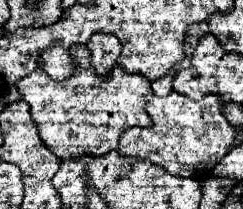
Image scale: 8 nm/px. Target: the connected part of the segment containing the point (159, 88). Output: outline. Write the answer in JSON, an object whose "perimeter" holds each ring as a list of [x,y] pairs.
{"perimeter":[[[175,70],[167,72],[167,76],[163,76],[163,78],[159,78],[159,80],[155,80],[155,82],[151,84],[151,88],[153,88],[153,94],[155,94],[155,96],[167,96],[167,94],[173,90],[173,88],[171,88],[173,74],[175,74]]]}

